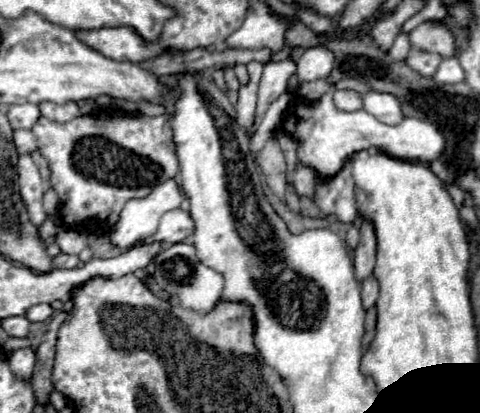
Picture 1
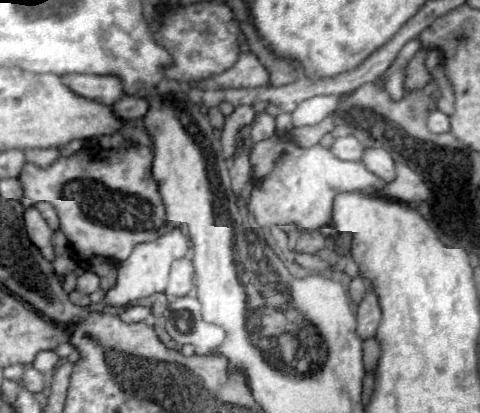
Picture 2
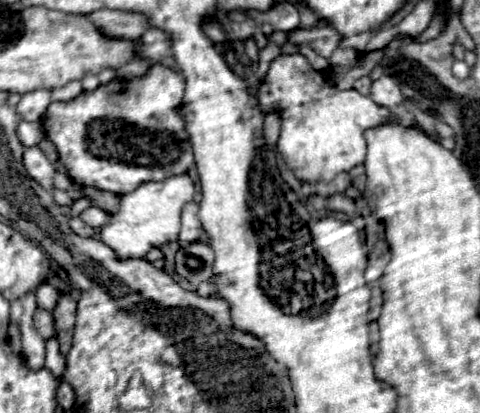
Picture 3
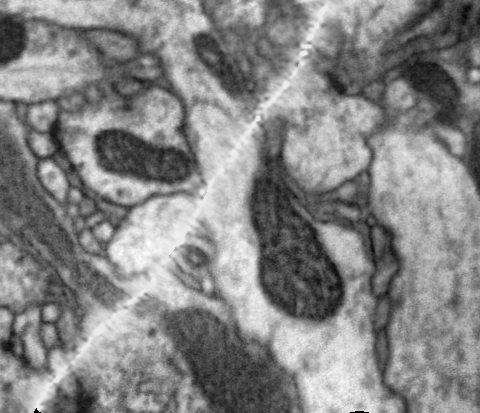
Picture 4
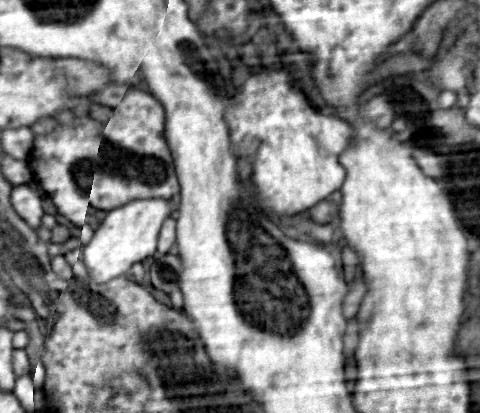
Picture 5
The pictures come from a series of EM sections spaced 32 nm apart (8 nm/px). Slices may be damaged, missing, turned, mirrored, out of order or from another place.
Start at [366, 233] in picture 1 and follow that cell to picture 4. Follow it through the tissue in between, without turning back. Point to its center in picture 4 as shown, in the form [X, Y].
[386, 267]

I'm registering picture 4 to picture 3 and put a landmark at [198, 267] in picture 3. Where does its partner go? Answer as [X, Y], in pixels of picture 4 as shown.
[202, 262]

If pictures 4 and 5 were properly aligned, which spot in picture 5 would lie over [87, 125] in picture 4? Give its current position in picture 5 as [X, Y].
[62, 152]

